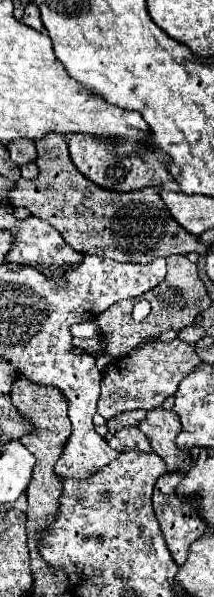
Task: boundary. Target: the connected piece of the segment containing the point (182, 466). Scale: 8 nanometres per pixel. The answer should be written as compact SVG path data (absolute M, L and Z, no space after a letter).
M162 407L150 409L138 429L150 437L152 451L166 461L170 471L186 473L192 467L190 453L180 451L174 443L176 435L180 433L180 421L174 411L166 411Z

